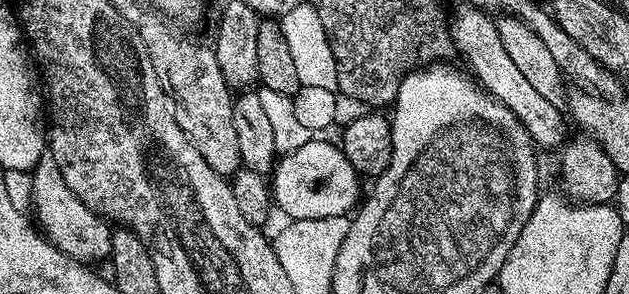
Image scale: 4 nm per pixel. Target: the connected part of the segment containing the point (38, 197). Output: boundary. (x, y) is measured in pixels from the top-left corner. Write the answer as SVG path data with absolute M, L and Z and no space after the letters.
M48 153L41 156L41 160L37 162L31 174L33 177L32 210L37 211L36 222L45 238L63 253L67 253L67 257L80 263L97 265L100 259L108 260L113 240L110 224L67 187L67 181L63 181L63 173L59 173L59 165L55 165L55 161Z

